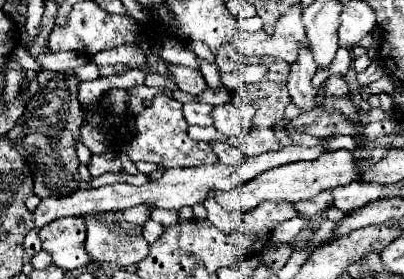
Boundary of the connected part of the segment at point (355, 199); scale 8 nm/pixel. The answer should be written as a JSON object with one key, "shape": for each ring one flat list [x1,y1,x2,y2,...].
{"shape":[[353,182,347,186,333,188,333,204,341,208,345,214,363,206,363,202,379,200,387,192,387,186,363,186,363,182]]}

